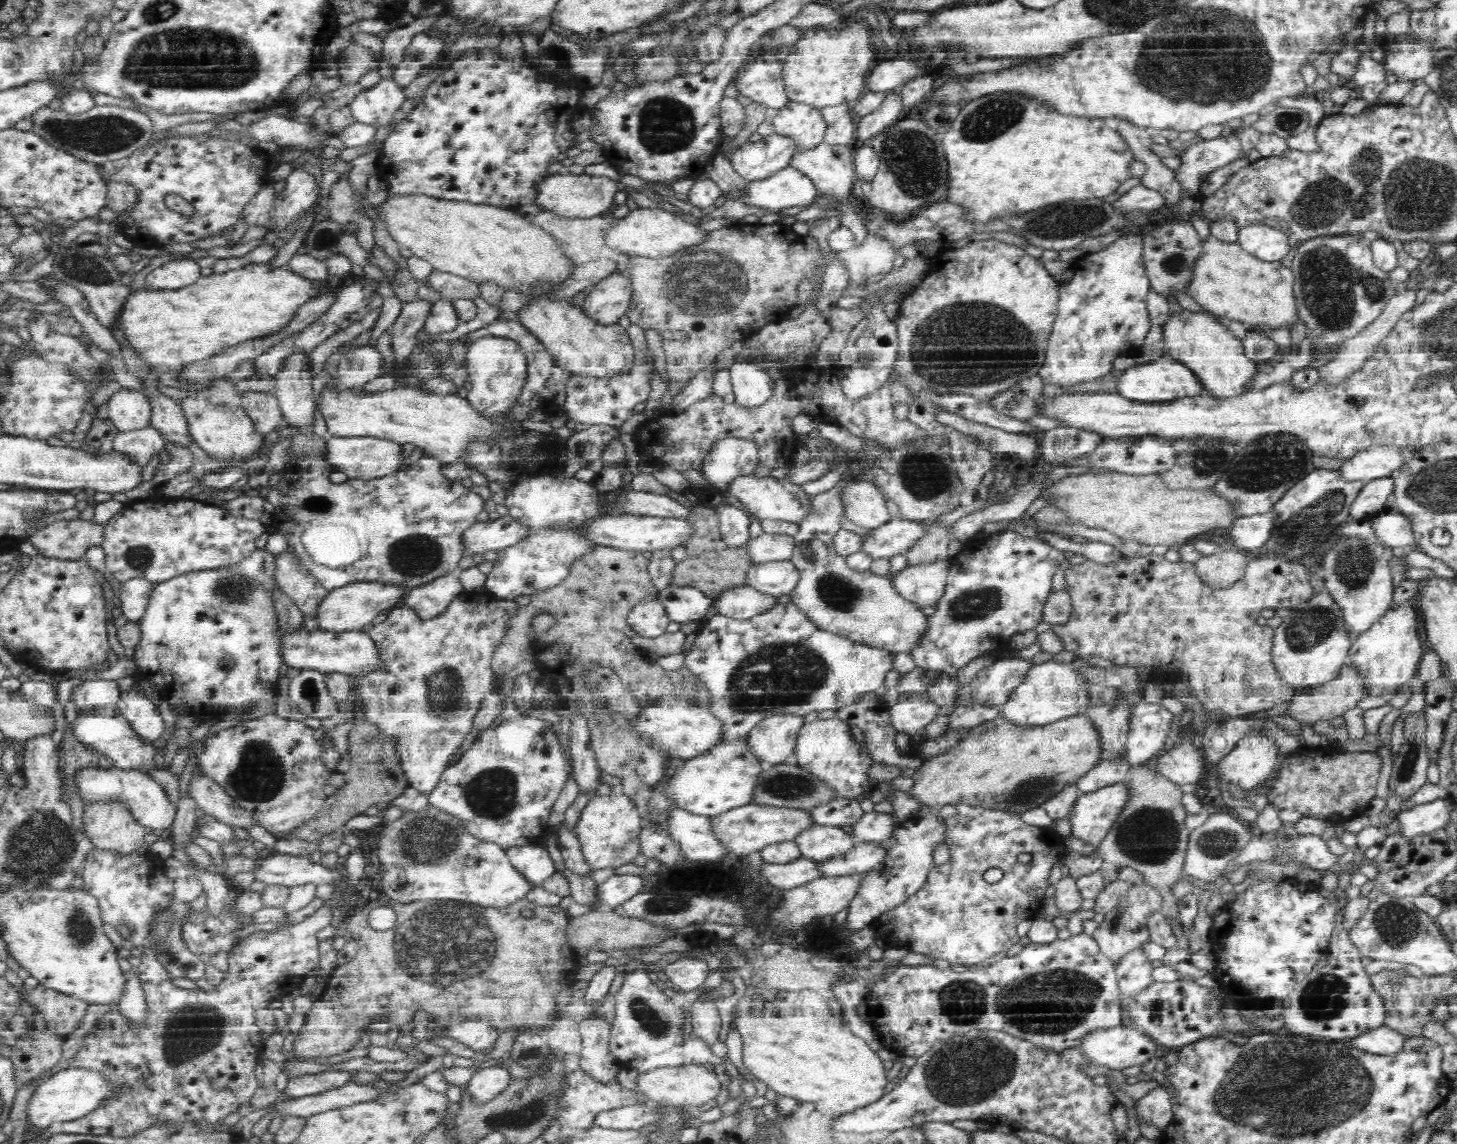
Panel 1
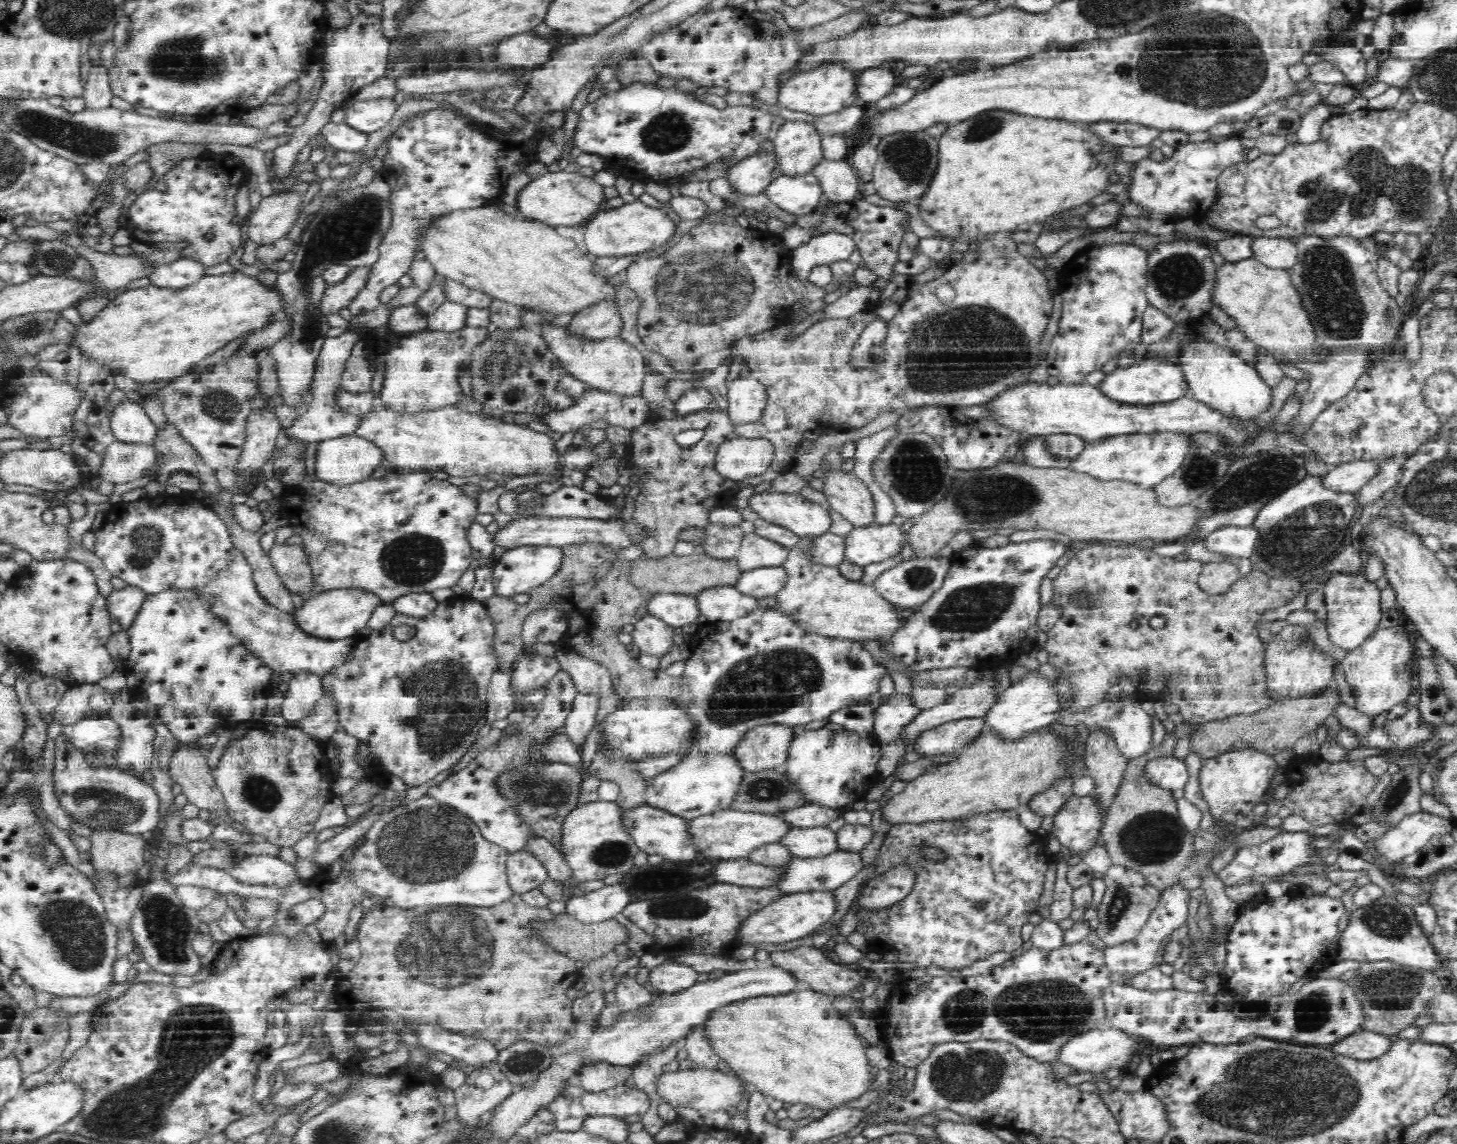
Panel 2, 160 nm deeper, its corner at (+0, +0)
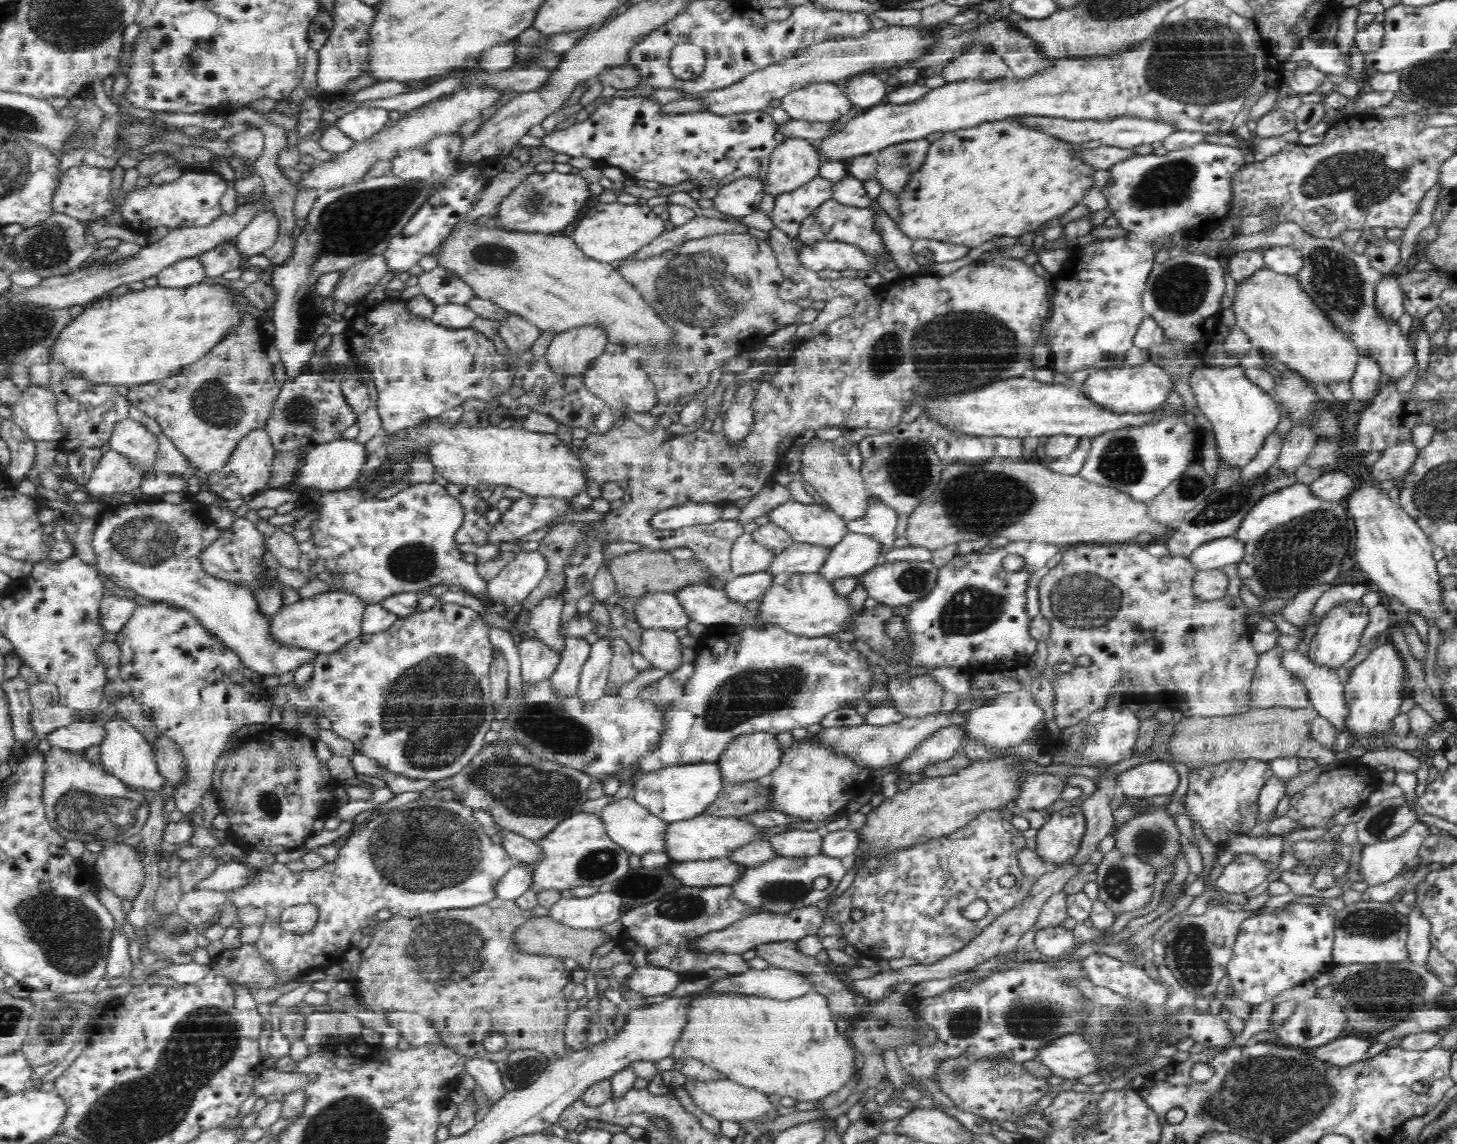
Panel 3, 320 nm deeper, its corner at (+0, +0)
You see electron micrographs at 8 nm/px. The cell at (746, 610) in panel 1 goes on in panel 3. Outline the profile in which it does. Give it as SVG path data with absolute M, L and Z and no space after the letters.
M695 584L676 592L676 596L685 606L691 620L706 626L754 620L754 614L748 610L746 602L732 600L724 587Z

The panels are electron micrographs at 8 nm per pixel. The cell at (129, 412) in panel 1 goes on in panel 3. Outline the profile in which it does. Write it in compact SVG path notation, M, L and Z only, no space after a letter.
M129 416L120 418L112 430L111 437L109 438L109 446L126 456L131 458L131 461L140 468L148 468L148 474L151 472L150 466L154 462L154 454L158 450L158 439L156 434L153 434L142 422L137 422Z

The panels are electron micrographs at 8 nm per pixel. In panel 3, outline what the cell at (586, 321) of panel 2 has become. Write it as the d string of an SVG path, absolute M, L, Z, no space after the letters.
M584 324L558 333L549 344L545 355L554 372L581 375L586 370L586 366L588 366L590 360L596 356L600 356L606 344L611 344L609 336L610 333L602 325Z

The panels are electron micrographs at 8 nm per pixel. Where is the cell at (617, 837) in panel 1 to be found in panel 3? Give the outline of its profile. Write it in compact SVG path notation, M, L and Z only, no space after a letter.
M582 810L558 824L548 836L538 842L542 845L546 858L534 864L536 866L536 878L534 878L531 890L538 893L550 888L565 891L579 886L594 885L600 887L602 884L614 884L616 880L622 879L622 876L628 874L631 870L628 863L631 852L610 838L605 823L604 817Z

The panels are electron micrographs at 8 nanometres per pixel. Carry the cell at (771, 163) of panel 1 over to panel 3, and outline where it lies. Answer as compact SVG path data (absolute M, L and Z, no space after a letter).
M755 174L740 176L730 184L720 187L713 198L715 209L733 217L743 217L758 212L767 181Z

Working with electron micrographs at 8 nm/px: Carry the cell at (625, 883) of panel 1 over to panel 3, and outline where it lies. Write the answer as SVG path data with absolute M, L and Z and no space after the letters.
M611 891L598 892L583 898L561 897L551 906L549 915L568 926L600 928L616 922L623 912L623 898L615 891Z

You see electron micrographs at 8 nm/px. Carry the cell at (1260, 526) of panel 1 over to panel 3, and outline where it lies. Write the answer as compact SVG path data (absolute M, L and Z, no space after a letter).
M1236 536L1208 540L1191 554L1199 570L1218 568L1229 563L1242 563L1246 554L1246 541Z

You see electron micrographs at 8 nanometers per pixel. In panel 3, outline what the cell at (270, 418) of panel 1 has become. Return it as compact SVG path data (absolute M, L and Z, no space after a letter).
M267 427L252 428L238 443L225 466L208 473L211 492L215 492L227 500L232 500L235 498L247 499L247 497L264 490L269 481L276 455L277 449L270 438Z

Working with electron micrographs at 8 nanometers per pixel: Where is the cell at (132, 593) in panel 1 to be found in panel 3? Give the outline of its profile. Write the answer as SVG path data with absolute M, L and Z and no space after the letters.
M106 595L101 600L101 625L107 632L118 632L125 627L138 604L132 598Z

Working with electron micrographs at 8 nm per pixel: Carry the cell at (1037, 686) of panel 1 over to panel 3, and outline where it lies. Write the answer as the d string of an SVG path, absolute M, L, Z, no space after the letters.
M1022 684L1018 690L999 693L981 707L971 710L964 725L968 731L968 738L981 741L989 749L1000 750L1023 744L1030 732L1042 722L1045 722L1044 709L1038 704L1037 696L1029 684Z

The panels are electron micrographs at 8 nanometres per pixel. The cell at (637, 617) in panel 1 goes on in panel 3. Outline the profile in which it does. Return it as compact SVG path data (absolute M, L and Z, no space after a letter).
M644 628L640 634L639 652L652 667L664 668L669 674L680 666L682 647L674 631L665 628Z

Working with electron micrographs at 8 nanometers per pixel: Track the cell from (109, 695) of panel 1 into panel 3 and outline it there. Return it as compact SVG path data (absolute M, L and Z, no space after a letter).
M60 702L45 709L34 708L31 712L31 721L38 733L38 740L46 738L58 728L80 721L83 709L86 708L72 708L70 705Z

